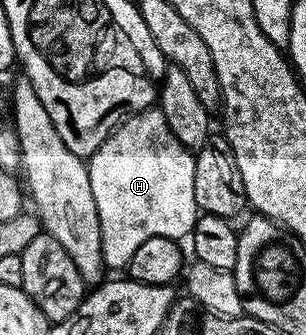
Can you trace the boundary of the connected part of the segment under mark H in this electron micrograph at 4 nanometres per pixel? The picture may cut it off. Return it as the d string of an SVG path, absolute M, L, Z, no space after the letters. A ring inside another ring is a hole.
M150 107L144 109L142 113L134 113L126 117L114 129L113 134L93 152L92 157L88 158L87 164L89 166L89 178L91 179L91 195L95 195L95 211L99 213L99 223L101 224L101 250L103 251L106 270L124 270L129 264L131 255L135 255L137 248L141 244L147 243L147 239L155 239L156 237L182 239L181 237L188 238L192 234L193 224L197 222L199 216L199 210L195 203L195 156L179 143L179 139L175 139L175 135L171 135L171 127L167 127L167 119L163 119L160 108Z

